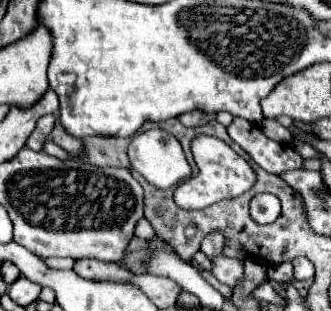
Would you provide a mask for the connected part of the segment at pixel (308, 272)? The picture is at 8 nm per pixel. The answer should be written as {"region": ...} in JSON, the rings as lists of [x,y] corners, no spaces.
{"region":[[[293,262],[293,266],[295,266],[295,280],[307,280],[307,278],[313,278],[313,274],[315,274],[315,270],[313,270],[313,266],[309,264],[303,264],[303,262]]]}

